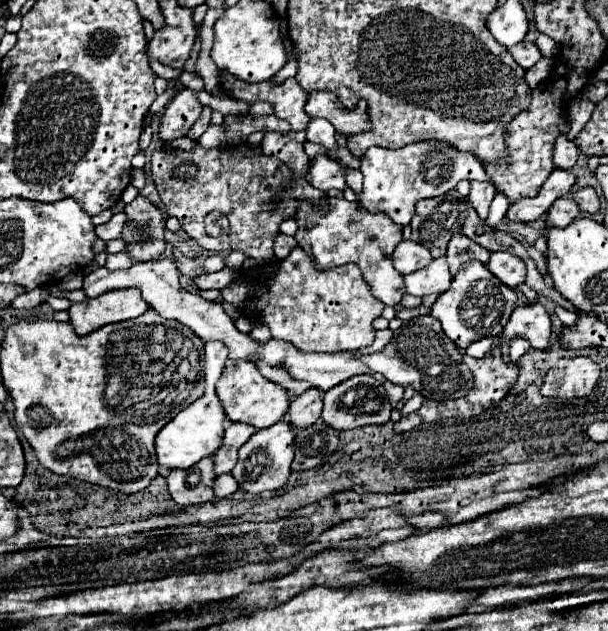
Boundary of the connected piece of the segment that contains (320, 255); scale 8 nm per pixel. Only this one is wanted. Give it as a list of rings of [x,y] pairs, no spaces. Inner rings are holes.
[[[330,198],[330,202],[326,206],[312,206],[312,204],[302,202],[298,206],[298,212],[296,212],[296,222],[298,222],[298,232],[294,238],[308,252],[308,256],[312,258],[312,262],[318,270],[328,270],[328,268],[342,266],[346,262],[354,262],[360,266],[360,270],[362,270],[366,282],[370,284],[372,295],[375,298],[387,306],[393,307],[400,303],[406,293],[404,292],[404,279],[403,275],[396,272],[396,268],[392,266],[392,252],[402,242],[402,226],[394,224],[390,220],[390,216],[386,216],[382,212],[380,214],[366,212],[366,208],[362,208],[362,204],[358,200],[348,202],[346,198]]]

